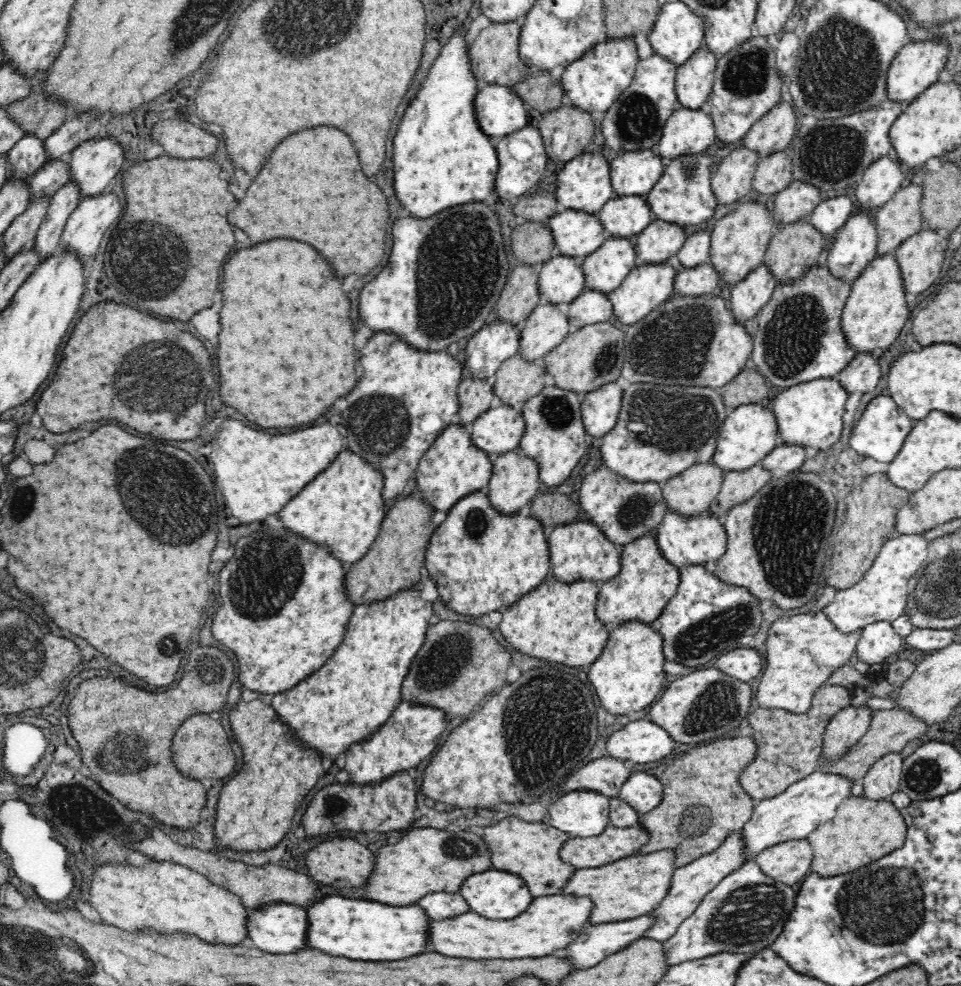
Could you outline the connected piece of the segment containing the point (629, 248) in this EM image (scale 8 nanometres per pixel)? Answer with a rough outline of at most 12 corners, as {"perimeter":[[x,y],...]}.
{"perimeter":[[608,236],[581,260],[585,288],[610,294],[638,266],[634,240]]}

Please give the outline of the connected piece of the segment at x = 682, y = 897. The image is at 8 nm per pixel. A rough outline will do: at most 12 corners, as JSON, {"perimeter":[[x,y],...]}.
{"perimeter":[[742,831],[674,870],[644,937],[672,938],[722,878],[746,863]]}

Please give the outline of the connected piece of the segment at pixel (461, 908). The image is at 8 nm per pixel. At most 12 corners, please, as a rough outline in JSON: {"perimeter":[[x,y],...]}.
{"perimeter":[[430,893],[417,902],[432,920],[470,912],[460,894]]}

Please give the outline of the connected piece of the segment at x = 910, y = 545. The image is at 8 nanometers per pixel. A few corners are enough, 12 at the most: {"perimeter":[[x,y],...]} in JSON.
{"perimeter":[[925,536],[886,541],[822,612],[844,634],[906,613]]}

